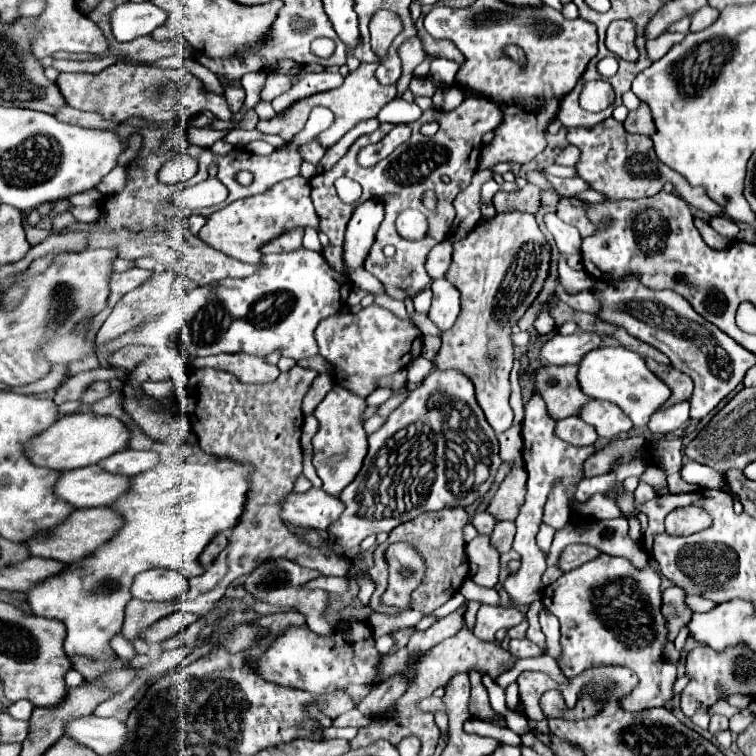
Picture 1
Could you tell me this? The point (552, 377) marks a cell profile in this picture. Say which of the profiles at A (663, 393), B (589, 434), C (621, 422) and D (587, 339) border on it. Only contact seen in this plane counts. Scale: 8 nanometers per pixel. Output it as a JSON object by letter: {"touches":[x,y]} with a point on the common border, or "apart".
{"A":{"touches":[579,384]},"B":{"touches":[567,416]},"C":{"touches":[583,406]},"D":{"touches":[560,365]}}

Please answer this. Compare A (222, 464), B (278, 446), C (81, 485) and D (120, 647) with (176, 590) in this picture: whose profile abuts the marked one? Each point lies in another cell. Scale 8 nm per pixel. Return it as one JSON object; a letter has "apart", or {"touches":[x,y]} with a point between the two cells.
{"A":{"touches":[161,567]},"B":{"touches":[164,600]},"C":"apart","D":"apart"}

